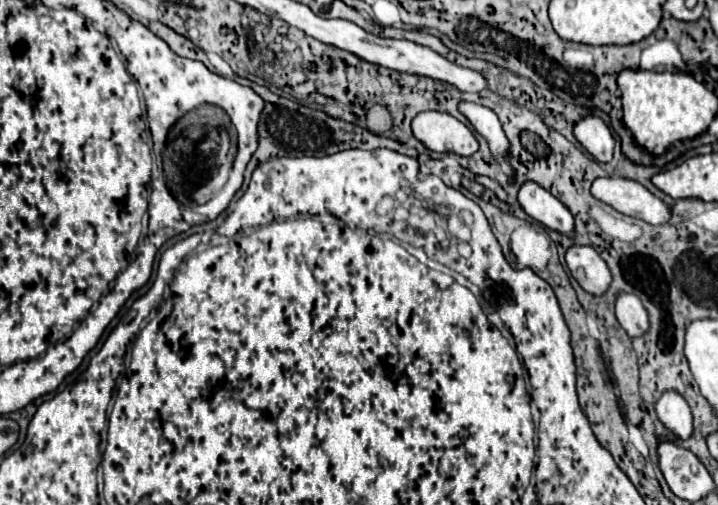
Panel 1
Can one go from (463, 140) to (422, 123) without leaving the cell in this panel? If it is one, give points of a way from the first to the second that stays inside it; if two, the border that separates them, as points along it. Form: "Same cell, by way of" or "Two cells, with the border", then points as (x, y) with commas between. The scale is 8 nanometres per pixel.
Same cell, by way of (443, 134)

